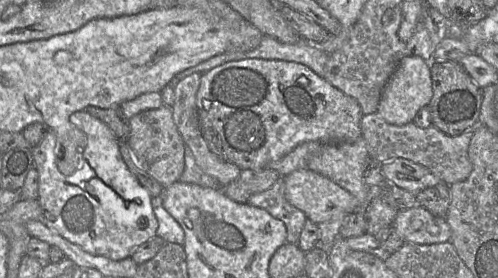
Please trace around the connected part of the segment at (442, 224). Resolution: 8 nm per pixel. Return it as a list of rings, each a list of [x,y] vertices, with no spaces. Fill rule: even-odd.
[[[418,204],[398,211],[392,226],[404,243],[431,245],[451,240],[446,219],[432,215]]]

